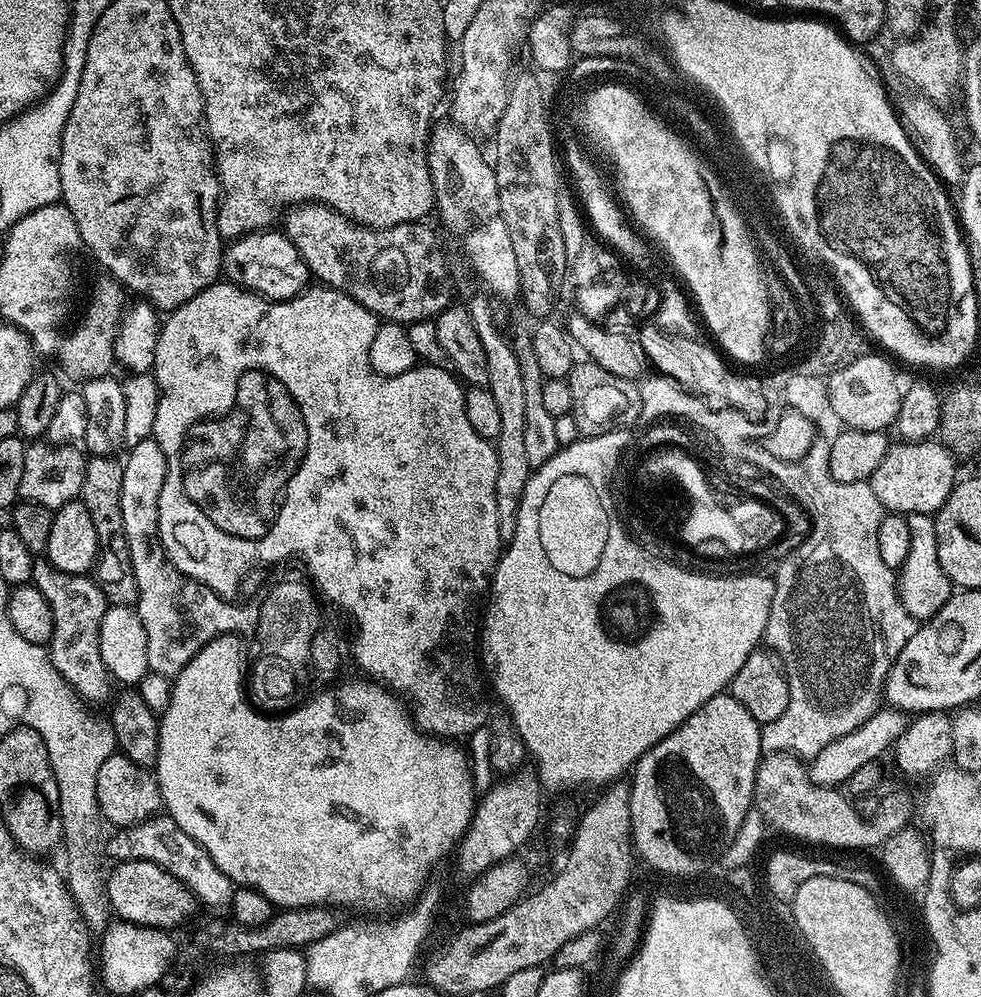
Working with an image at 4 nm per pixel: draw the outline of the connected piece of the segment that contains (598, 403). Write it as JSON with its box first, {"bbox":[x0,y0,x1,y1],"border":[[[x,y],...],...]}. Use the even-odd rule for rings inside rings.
{"bbox":[566,362,642,437],"border":[[[578,362],[572,367],[572,372],[566,379],[570,386],[570,394],[574,398],[570,414],[574,418],[574,422],[578,422],[581,437],[601,436],[607,432],[628,430],[631,429],[632,423],[636,424],[639,421],[642,392],[640,388],[636,389],[637,381],[618,378],[618,374],[610,374],[610,370],[602,370],[602,366],[591,362]]]}

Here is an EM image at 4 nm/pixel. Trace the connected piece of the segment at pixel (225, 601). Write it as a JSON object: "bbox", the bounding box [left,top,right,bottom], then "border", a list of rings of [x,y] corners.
{"bbox":[122,438,259,678],"border":[[[149,438],[138,442],[138,446],[128,448],[126,454],[128,457],[123,457],[122,463],[124,466],[124,473],[122,474],[122,526],[126,526],[126,542],[130,546],[130,562],[134,566],[134,578],[138,582],[138,598],[134,605],[134,609],[138,614],[138,618],[142,620],[142,625],[146,630],[146,649],[147,657],[149,658],[148,671],[152,676],[168,676],[168,678],[175,678],[180,671],[188,665],[190,658],[194,658],[194,654],[198,654],[198,650],[202,650],[202,646],[206,646],[214,638],[219,636],[232,636],[236,632],[248,632],[248,634],[255,633],[256,623],[259,620],[259,614],[256,610],[251,612],[243,612],[238,605],[232,604],[231,599],[219,596],[214,590],[204,587],[194,578],[190,578],[186,574],[182,574],[175,568],[171,562],[168,561],[168,555],[164,553],[164,547],[160,544],[160,531],[158,530],[158,498],[162,494],[162,486],[166,482],[166,454],[162,454],[162,446],[158,446],[155,438]]]}

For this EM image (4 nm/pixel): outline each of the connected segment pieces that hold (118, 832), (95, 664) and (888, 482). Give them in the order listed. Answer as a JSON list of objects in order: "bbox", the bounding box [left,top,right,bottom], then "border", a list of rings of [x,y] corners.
[{"bbox":[106,814,234,908],"border":[[[157,814],[129,828],[116,828],[113,833],[113,836],[109,840],[107,837],[106,840],[108,856],[112,862],[125,860],[154,862],[162,866],[162,870],[174,874],[174,878],[178,878],[178,882],[186,885],[201,905],[209,904],[210,907],[216,908],[219,904],[227,905],[231,901],[234,891],[232,879],[222,874],[218,866],[214,866],[214,858],[210,858],[204,847],[194,842],[194,838],[190,838],[190,834],[186,834],[186,830],[182,830],[182,826],[178,826],[178,822],[174,822],[172,816]]]},{"bbox":[32,558,110,698],"border":[[[47,558],[33,559],[32,583],[40,591],[42,598],[50,602],[50,610],[54,614],[54,634],[50,645],[52,665],[81,697],[88,698],[91,692],[96,692],[103,686],[104,678],[106,679],[102,654],[99,653],[99,626],[110,607],[108,599],[91,575],[79,576],[63,572]]]},{"bbox":[871,439,958,514],"border":[[[939,439],[896,442],[878,462],[871,478],[878,502],[892,514],[935,514],[958,483],[957,457]]]}]

